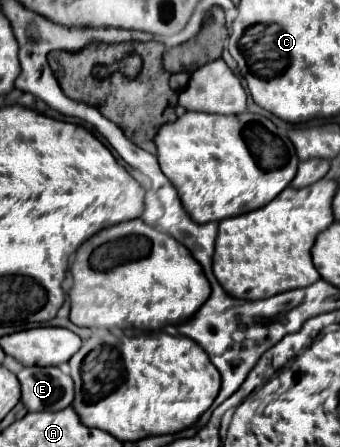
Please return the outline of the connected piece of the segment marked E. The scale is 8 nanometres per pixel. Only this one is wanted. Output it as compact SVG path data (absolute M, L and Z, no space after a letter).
M22 367L18 381L28 411L62 411L74 399L74 383L58 367Z

